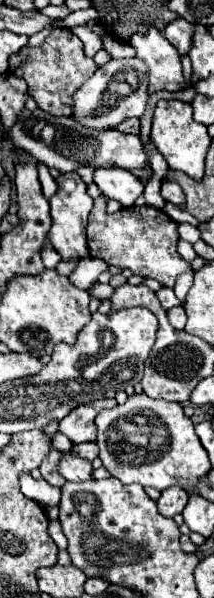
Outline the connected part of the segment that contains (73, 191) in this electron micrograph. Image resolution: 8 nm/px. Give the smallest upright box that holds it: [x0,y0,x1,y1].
[49,174,93,260]

